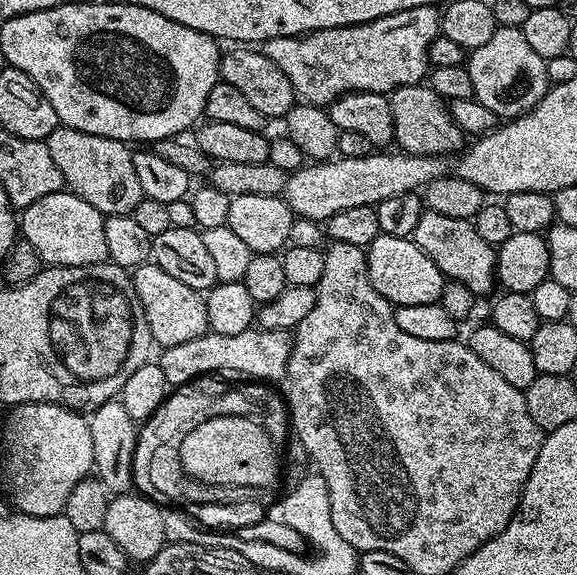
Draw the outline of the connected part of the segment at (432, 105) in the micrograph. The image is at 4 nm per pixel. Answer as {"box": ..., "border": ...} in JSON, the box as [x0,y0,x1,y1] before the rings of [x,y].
{"box":[388,85,464,156],"border":[[[429,85],[401,86],[391,90],[388,97],[394,125],[394,142],[399,151],[408,154],[454,156],[463,149],[464,135],[461,128],[456,120],[452,120],[447,103]]]}

